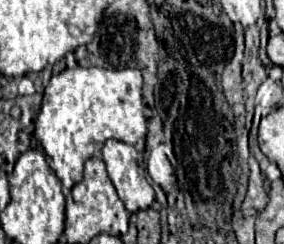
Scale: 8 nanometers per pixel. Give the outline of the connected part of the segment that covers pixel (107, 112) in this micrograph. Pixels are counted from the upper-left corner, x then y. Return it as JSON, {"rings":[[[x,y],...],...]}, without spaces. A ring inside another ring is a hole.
{"rings":[[[76,66],[66,68],[48,80],[34,120],[36,140],[42,144],[50,168],[66,190],[82,180],[84,162],[96,156],[106,140],[114,138],[136,144],[136,140],[146,136],[142,108],[142,76],[138,68],[104,70]]]}

